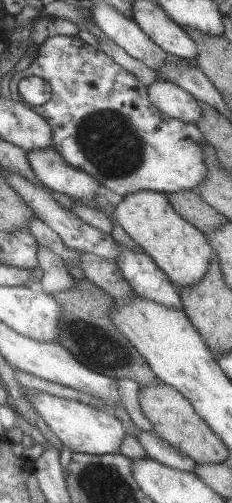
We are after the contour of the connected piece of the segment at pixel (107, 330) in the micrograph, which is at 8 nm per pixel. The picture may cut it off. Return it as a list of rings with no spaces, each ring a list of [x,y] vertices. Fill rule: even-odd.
[[[87,278],[76,279],[70,290],[48,293],[63,307],[56,321],[57,345],[63,345],[79,363],[83,363],[89,371],[115,379],[132,379],[139,386],[148,386],[158,382],[156,375],[136,353],[133,346],[111,323],[108,313],[114,308],[115,299]]]

